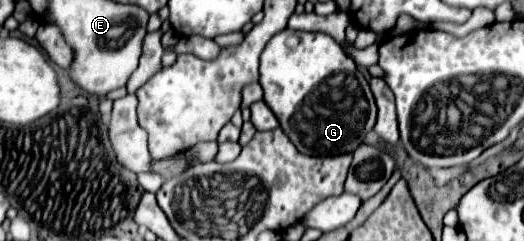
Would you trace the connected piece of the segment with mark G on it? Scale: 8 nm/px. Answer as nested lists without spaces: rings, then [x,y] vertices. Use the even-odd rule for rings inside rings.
[[[291,28],[281,30],[281,34],[273,36],[261,54],[261,88],[263,102],[273,110],[279,120],[279,126],[295,144],[301,154],[307,156],[335,156],[353,152],[359,144],[363,144],[365,134],[375,126],[375,100],[369,88],[367,78],[359,72],[357,64],[341,50],[341,46],[323,32],[297,32]]]

